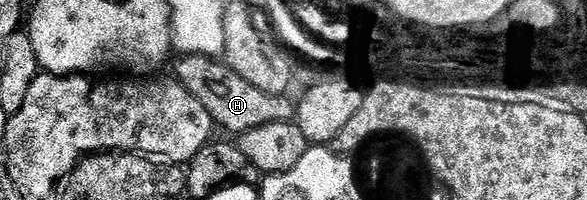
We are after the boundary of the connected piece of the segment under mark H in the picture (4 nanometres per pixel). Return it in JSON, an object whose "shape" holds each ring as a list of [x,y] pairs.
{"shape":[[[186,54],[177,57],[176,71],[174,77],[177,82],[181,82],[190,92],[190,96],[195,96],[198,101],[210,112],[213,123],[224,130],[229,130],[232,136],[239,136],[250,132],[250,128],[262,128],[262,124],[278,124],[279,122],[290,122],[296,117],[296,102],[288,94],[271,94],[262,92],[262,88],[254,88],[250,80],[242,80],[238,72],[234,72],[223,61],[215,58],[207,58],[201,54]]]}

